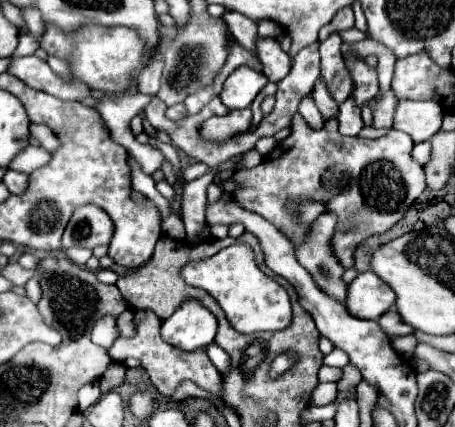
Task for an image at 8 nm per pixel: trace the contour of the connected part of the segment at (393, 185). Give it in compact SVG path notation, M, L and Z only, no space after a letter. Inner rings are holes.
M300 113L292 117L292 133L276 145L254 169L236 171L240 189L234 193L236 201L266 221L276 225L290 241L302 239L306 225L296 223L296 215L288 209L290 199L312 197L326 203L328 211L338 215L334 233L334 253L348 269L354 265L352 249L372 235L386 233L404 219L404 213L426 189L424 169L412 159L414 141L404 131L392 129L380 139L344 137L338 133L336 117L324 121L324 129L312 129Z

